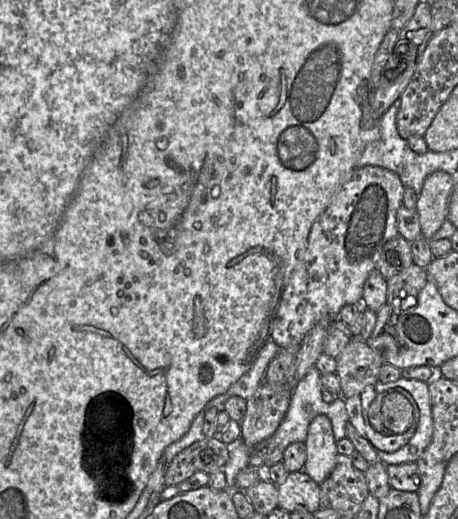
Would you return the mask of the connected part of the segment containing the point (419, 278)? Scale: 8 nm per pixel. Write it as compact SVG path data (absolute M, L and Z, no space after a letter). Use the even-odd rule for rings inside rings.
M413 263L387 280L387 303L394 310L406 311L418 303L419 292L429 281L426 268Z

